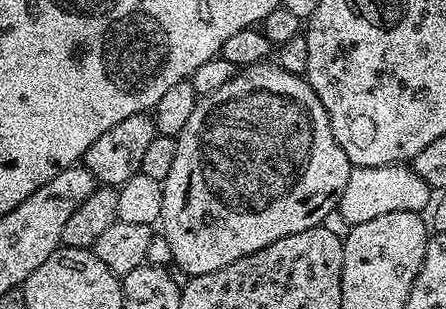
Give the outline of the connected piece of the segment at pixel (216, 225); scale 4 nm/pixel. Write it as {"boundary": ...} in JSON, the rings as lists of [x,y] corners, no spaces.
{"boundary":[[[275,61],[254,63],[252,67],[236,70],[234,77],[225,81],[221,89],[213,89],[213,93],[202,96],[196,102],[189,121],[185,121],[185,129],[181,129],[181,133],[174,138],[176,155],[173,157],[168,176],[162,181],[161,234],[169,241],[169,249],[173,249],[174,266],[180,267],[185,273],[184,276],[187,277],[225,269],[225,265],[233,265],[233,261],[241,257],[249,257],[249,253],[257,253],[273,245],[273,241],[281,237],[289,237],[293,233],[301,233],[305,229],[320,226],[326,220],[323,218],[330,211],[332,214],[338,208],[339,196],[342,195],[353,170],[349,157],[345,157],[345,149],[341,149],[341,145],[337,145],[333,137],[327,110],[321,105],[317,93],[313,93],[313,89],[307,84],[304,76],[285,73],[285,69],[281,69]]]}

